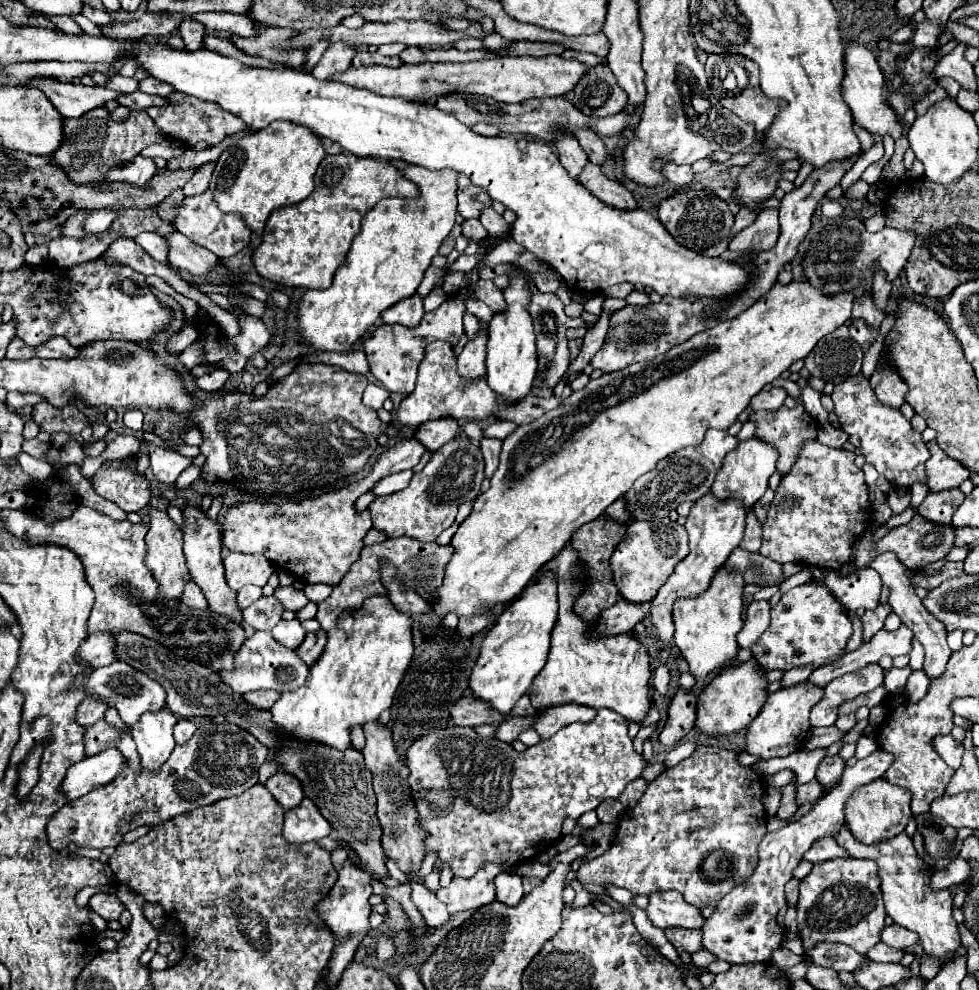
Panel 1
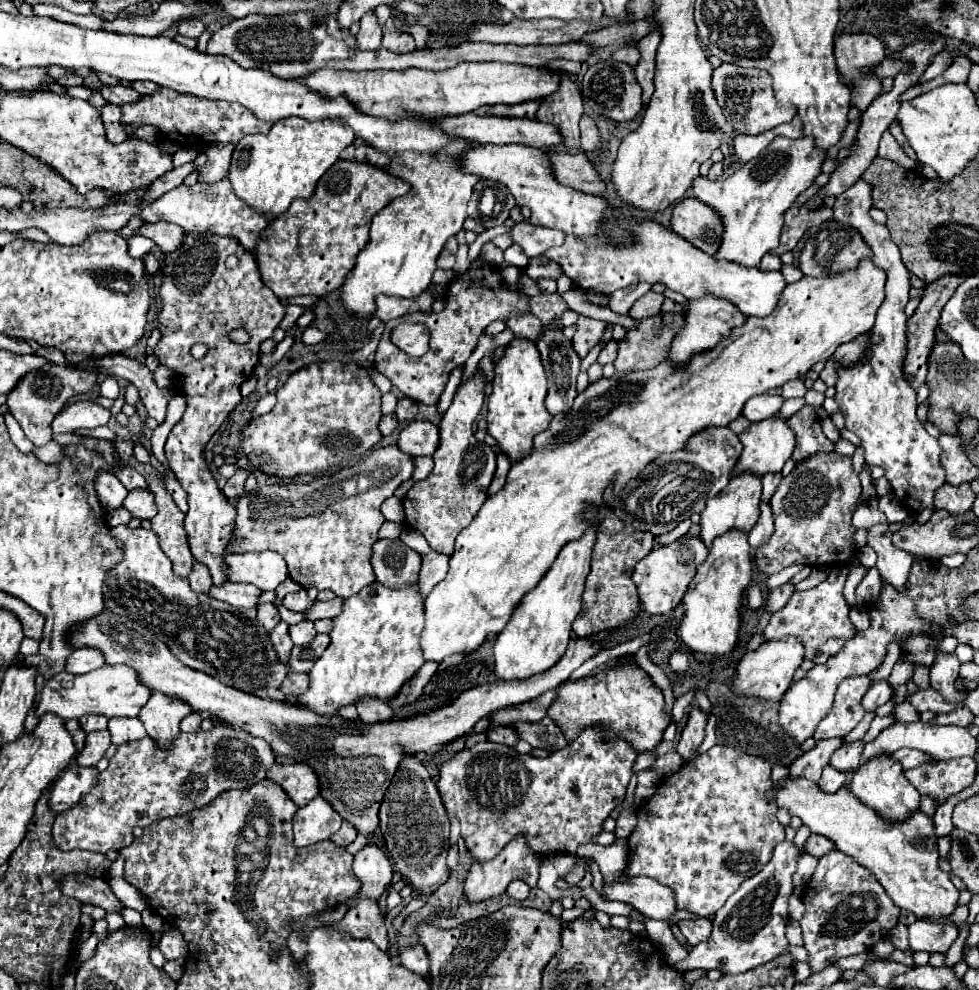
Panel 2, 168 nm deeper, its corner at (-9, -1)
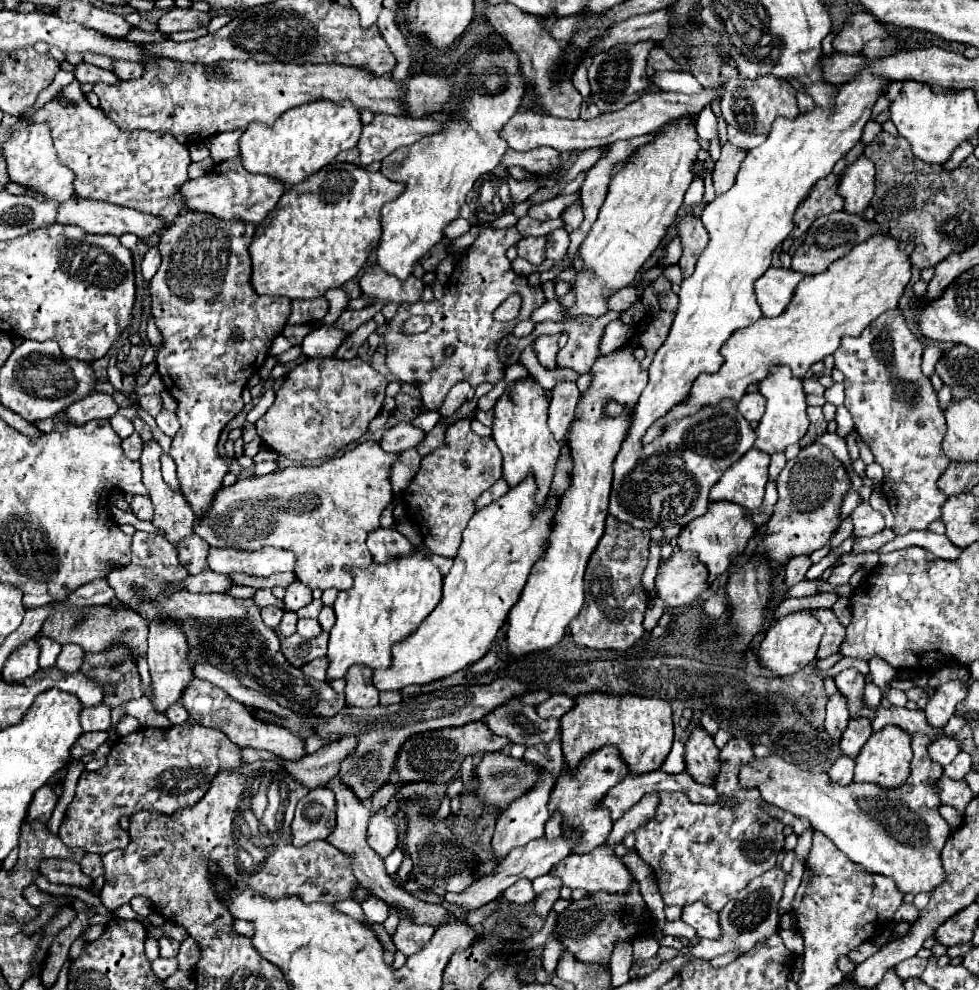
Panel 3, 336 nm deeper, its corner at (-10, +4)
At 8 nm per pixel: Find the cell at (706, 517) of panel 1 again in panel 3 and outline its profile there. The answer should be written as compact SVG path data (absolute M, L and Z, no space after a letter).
M751 448L721 480L711 488L711 502L735 502L745 510L757 510L763 502L763 490L767 484L769 456Z

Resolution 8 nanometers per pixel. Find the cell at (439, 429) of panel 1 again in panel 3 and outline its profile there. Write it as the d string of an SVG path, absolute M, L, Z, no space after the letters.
M401 422L393 428L387 428L381 438L381 448L385 452L405 452L409 448L417 448L425 440L425 432L411 422Z

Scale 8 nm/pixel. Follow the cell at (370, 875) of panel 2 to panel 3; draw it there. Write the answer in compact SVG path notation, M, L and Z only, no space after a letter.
M379 810L371 816L369 828L367 828L367 842L375 850L375 854L385 860L397 846L397 824L391 816L385 814L385 810Z

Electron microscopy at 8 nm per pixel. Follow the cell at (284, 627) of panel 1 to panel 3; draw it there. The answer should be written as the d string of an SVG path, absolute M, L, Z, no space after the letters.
M299 620L297 622L297 634L303 638L315 638L321 634L321 626L317 620Z

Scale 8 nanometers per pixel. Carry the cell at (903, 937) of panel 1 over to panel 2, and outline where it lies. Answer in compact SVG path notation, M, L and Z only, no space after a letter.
M914 921L908 927L908 933L910 933L912 951L946 953L950 949L950 945L958 937L958 927L956 925L948 925L948 929L944 929L940 925L932 925L928 921Z

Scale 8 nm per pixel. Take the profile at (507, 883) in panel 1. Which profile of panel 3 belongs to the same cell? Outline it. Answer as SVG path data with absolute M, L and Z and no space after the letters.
M517 880L513 886L509 886L503 896L509 900L509 902L515 902L515 904L527 904L535 898L535 892L533 892L533 886L529 880Z

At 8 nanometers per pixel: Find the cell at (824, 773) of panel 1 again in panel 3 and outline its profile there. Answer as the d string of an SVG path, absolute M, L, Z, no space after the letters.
M867 718L849 720L849 726L845 728L841 742L839 742L841 754L855 758L859 750L863 748L863 744L869 740L869 736L871 736L871 722Z

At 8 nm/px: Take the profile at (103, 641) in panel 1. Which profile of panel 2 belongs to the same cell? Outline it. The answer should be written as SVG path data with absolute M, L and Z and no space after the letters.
M76 649L72 657L68 657L66 661L66 671L72 675L82 675L102 665L104 665L104 657L98 649Z

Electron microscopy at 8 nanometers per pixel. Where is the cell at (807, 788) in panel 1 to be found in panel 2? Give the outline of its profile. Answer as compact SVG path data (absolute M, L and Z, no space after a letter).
M828 765L828 767L824 767L818 785L820 785L820 789L826 791L826 793L836 793L840 787L846 785L846 781L848 781L848 775L846 775L846 773L840 773L838 769L832 769L832 767Z

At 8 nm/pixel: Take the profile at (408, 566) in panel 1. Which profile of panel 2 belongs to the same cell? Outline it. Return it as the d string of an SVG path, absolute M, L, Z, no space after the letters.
M336 597L336 599L332 599L332 601L326 601L326 603L322 603L322 601L314 601L312 609L304 611L304 617L306 617L308 621L334 619L334 617L340 613L340 609L342 609L342 601L344 601L344 599L340 599L340 597Z

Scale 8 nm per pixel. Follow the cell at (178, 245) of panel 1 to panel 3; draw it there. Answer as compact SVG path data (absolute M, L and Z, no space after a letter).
M67 200L59 204L59 214L57 214L59 224L75 224L85 228L85 232L93 234L113 234L113 236L123 236L127 232L143 238L151 238L153 234L163 234L167 224L163 218L147 214L147 212L137 212L133 208L109 204L103 200Z

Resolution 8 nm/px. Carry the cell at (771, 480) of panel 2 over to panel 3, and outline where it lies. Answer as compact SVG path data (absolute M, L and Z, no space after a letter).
M773 454L771 464L769 464L769 478L775 480L779 476L779 472L783 470L783 466L785 466L785 456L783 454Z

